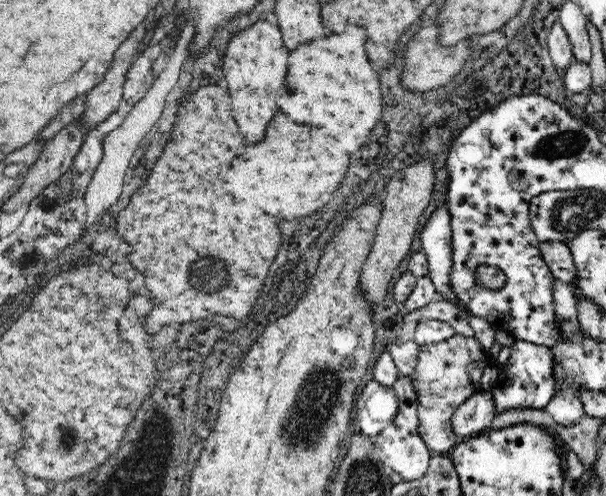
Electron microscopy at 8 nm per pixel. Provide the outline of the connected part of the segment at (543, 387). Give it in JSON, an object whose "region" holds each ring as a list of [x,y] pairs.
{"region":[[[520,339],[511,345],[508,362],[499,369],[497,381],[490,387],[496,414],[512,408],[546,408],[548,401],[554,397],[556,380],[554,380],[554,357],[550,347],[528,343]]]}

